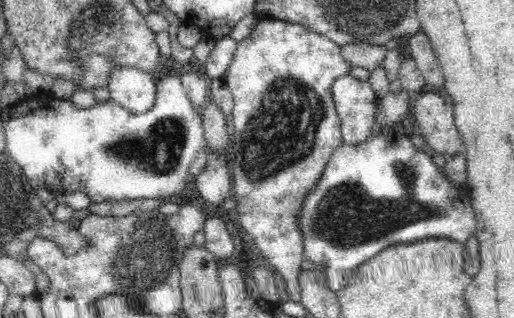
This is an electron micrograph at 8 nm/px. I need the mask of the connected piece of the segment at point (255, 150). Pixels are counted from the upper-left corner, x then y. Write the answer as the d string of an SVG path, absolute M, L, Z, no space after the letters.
M262 18L250 36L237 42L234 58L223 74L234 101L231 193L237 202L235 216L240 216L240 226L256 243L262 264L282 274L283 284L286 284L292 302L301 302L298 274L304 262L305 238L299 219L306 200L317 189L322 171L334 149L344 144L332 86L337 78L349 74L350 67L342 56L340 47L328 37L310 30L302 23L290 24L290 21Z

